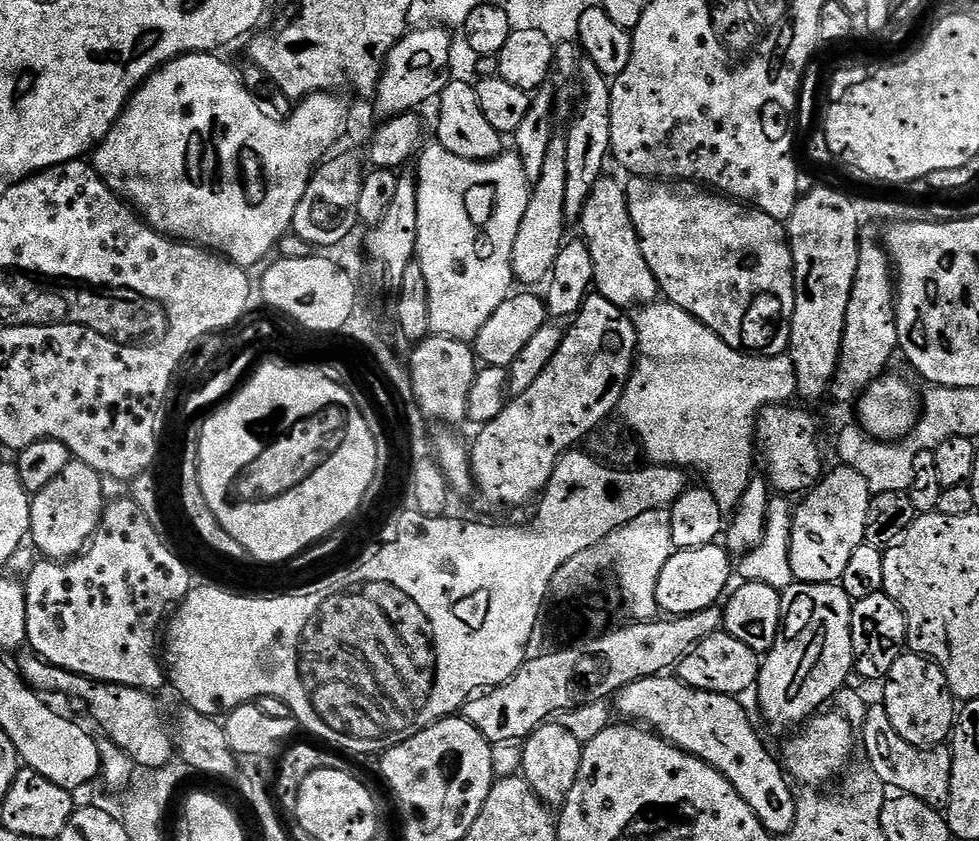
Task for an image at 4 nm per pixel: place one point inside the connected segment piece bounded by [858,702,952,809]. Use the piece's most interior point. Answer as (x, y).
(924, 773)

